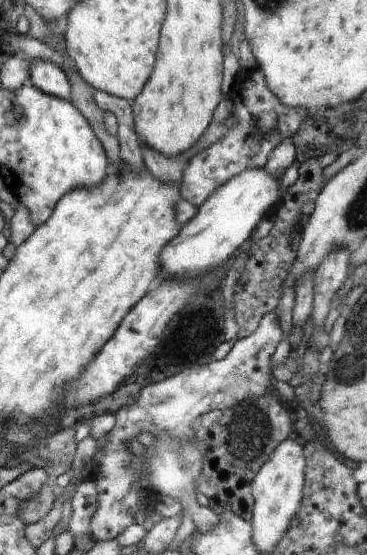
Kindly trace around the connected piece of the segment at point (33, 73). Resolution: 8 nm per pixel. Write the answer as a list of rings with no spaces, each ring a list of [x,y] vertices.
[[[29,60],[29,80],[35,88],[70,101],[71,89],[63,68],[51,61]]]

